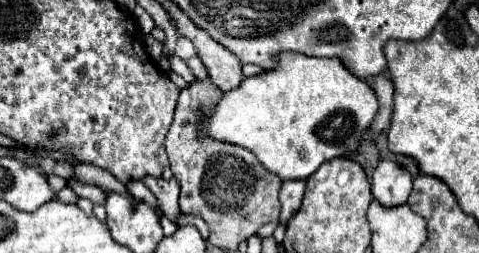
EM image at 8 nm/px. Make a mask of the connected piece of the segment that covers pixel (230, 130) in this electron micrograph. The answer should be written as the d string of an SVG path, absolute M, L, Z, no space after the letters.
M278 53L274 61L274 69L248 77L240 83L240 87L228 91L218 103L216 113L210 119L204 119L202 133L218 141L228 141L250 149L260 165L266 171L278 175L282 181L306 179L322 163L358 151L360 141L378 113L378 99L374 97L374 89L370 89L364 79L356 77L338 57L316 59L298 53Z

